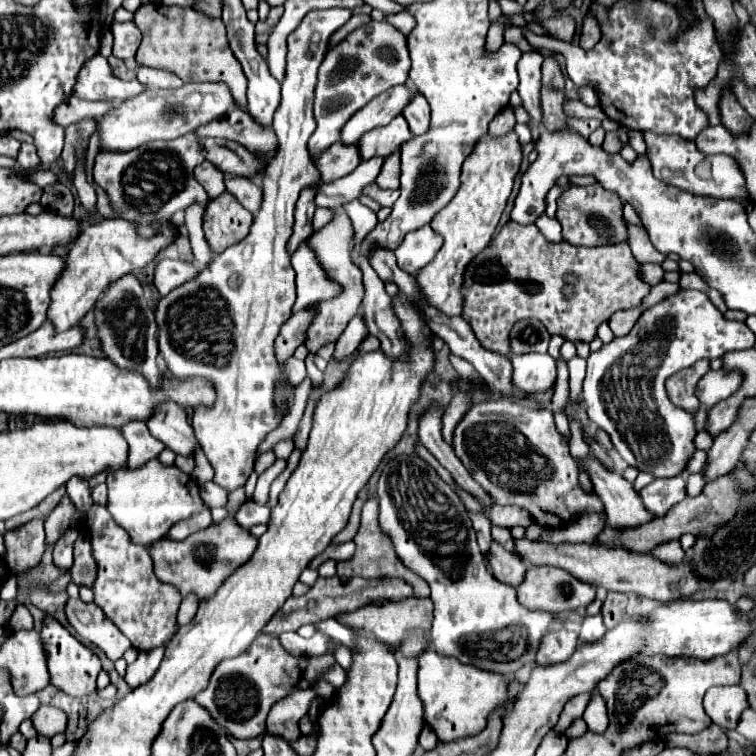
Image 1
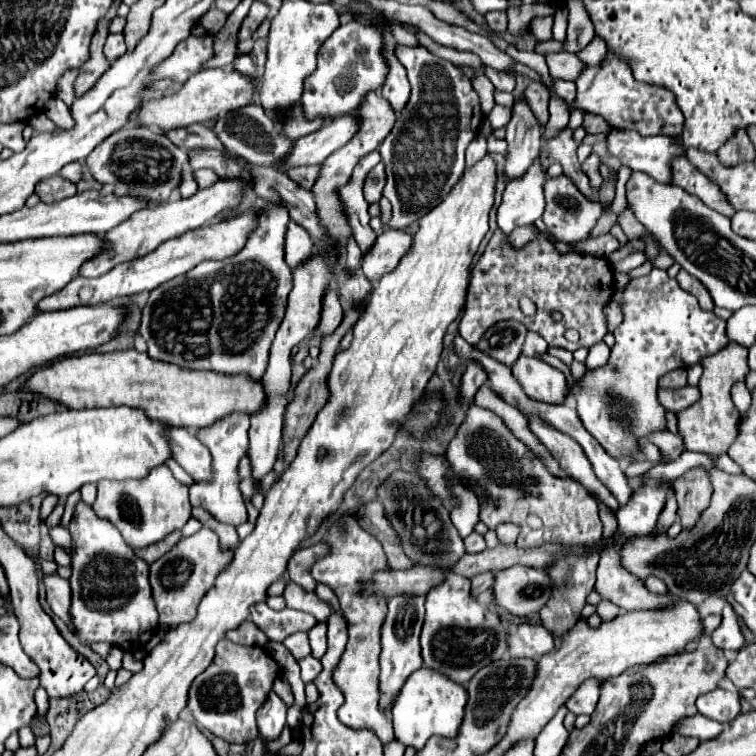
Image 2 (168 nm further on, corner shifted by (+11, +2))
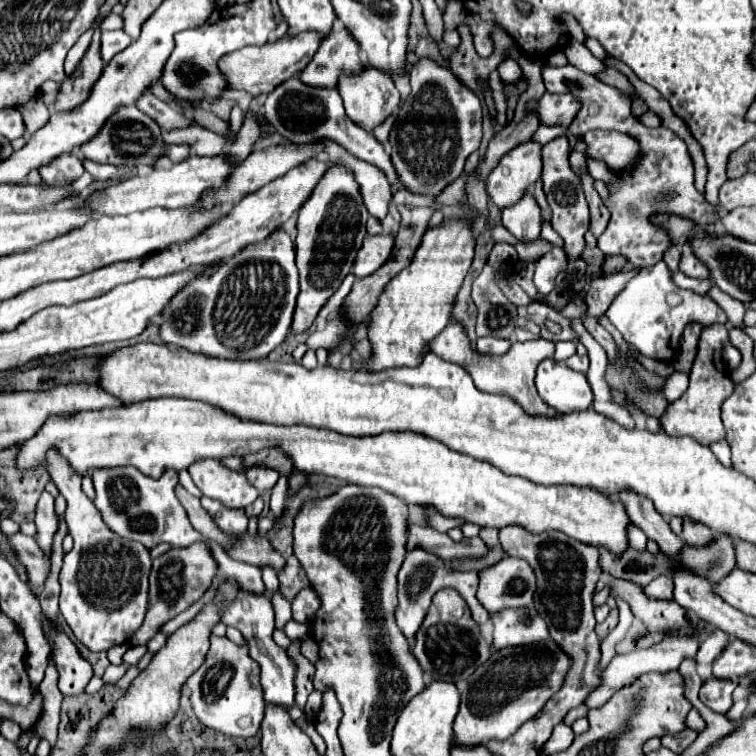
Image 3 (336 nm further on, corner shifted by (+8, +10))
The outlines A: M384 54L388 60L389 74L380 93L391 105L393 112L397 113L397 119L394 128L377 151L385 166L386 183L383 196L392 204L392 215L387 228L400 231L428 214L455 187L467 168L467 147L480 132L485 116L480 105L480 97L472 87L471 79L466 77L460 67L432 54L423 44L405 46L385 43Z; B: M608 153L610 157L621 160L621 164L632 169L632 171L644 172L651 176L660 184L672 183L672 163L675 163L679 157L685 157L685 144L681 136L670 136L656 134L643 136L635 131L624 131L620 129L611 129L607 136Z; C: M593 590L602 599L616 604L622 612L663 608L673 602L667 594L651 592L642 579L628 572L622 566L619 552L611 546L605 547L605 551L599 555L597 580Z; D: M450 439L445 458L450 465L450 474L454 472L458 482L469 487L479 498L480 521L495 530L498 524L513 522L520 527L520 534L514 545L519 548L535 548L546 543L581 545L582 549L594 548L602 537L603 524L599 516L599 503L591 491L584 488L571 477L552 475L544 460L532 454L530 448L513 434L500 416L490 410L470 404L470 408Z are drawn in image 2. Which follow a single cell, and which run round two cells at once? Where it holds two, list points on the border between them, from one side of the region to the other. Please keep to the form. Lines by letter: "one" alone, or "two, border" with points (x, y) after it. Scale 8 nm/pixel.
A: two, border (395, 45), (392, 52), (404, 68), (404, 74), (410, 87), (407, 101), (398, 113)
B: one
C: one
D: one

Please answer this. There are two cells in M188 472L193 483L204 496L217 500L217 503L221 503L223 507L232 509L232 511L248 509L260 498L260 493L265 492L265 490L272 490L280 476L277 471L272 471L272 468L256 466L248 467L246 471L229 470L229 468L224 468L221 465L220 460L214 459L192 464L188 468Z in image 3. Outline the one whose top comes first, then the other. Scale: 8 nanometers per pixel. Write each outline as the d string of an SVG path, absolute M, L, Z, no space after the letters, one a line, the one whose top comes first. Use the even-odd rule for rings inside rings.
M207 459L192 464L188 472L204 496L232 511L248 509L260 498L260 492L248 483L243 470L224 468L220 460Z
M256 466L248 467L244 473L247 475L248 483L260 493L272 490L280 476L277 471L272 471L272 468Z

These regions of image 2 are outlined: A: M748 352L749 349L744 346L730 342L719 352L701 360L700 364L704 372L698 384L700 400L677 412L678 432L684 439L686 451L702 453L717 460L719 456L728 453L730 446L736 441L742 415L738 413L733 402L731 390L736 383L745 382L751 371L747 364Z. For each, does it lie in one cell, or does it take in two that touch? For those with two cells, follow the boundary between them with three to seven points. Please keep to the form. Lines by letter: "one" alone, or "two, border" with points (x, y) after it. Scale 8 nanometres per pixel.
A: one

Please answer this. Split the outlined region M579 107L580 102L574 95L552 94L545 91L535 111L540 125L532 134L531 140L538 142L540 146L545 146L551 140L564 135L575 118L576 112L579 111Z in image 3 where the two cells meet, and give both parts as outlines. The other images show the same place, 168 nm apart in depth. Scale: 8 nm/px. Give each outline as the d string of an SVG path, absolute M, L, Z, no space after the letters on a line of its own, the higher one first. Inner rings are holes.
M545 91L538 101L536 108L537 119L540 124L547 126L569 126L579 111L580 102L574 95L567 93L552 94Z
M540 124L537 131L532 134L531 140L538 142L540 146L545 146L551 140L564 135L568 128L568 126L547 126L547 124Z

